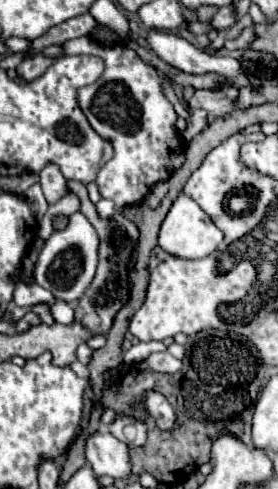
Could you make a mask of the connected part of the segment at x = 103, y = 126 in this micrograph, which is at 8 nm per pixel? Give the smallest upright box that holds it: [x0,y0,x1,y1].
[64,36,186,210]

